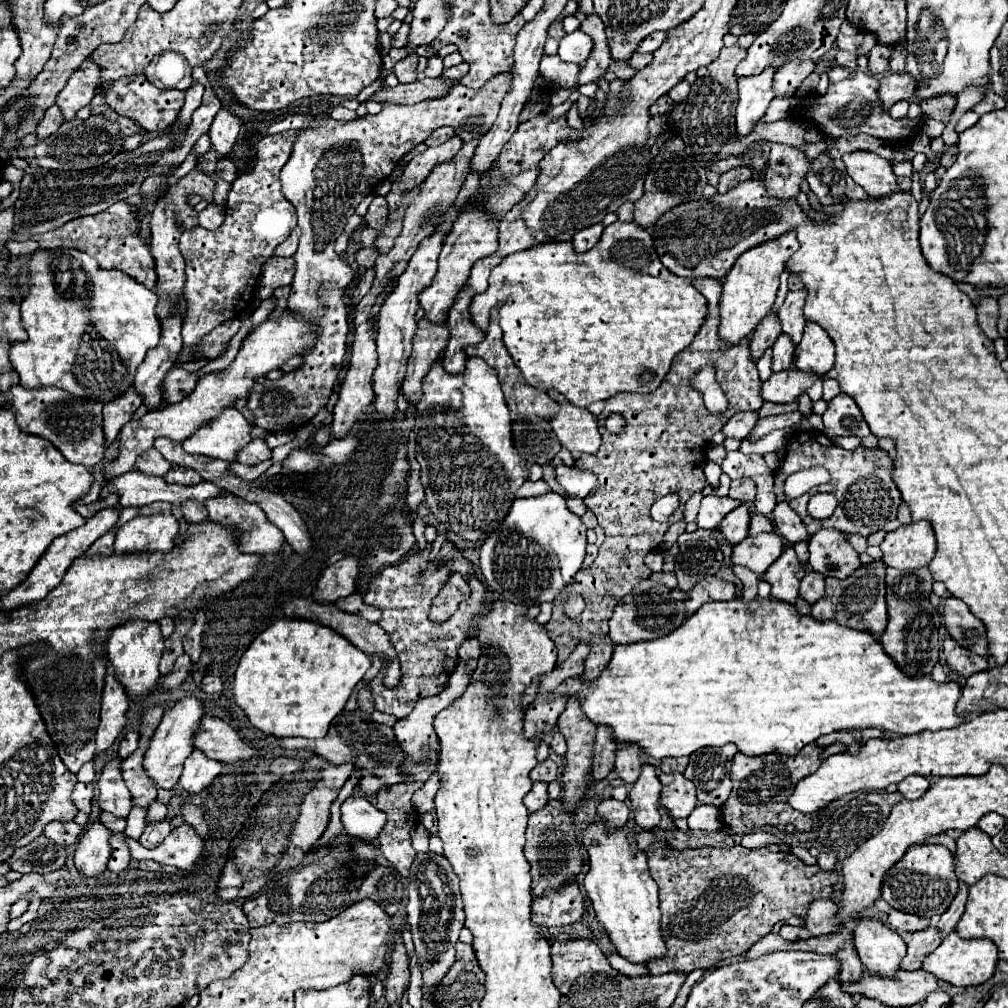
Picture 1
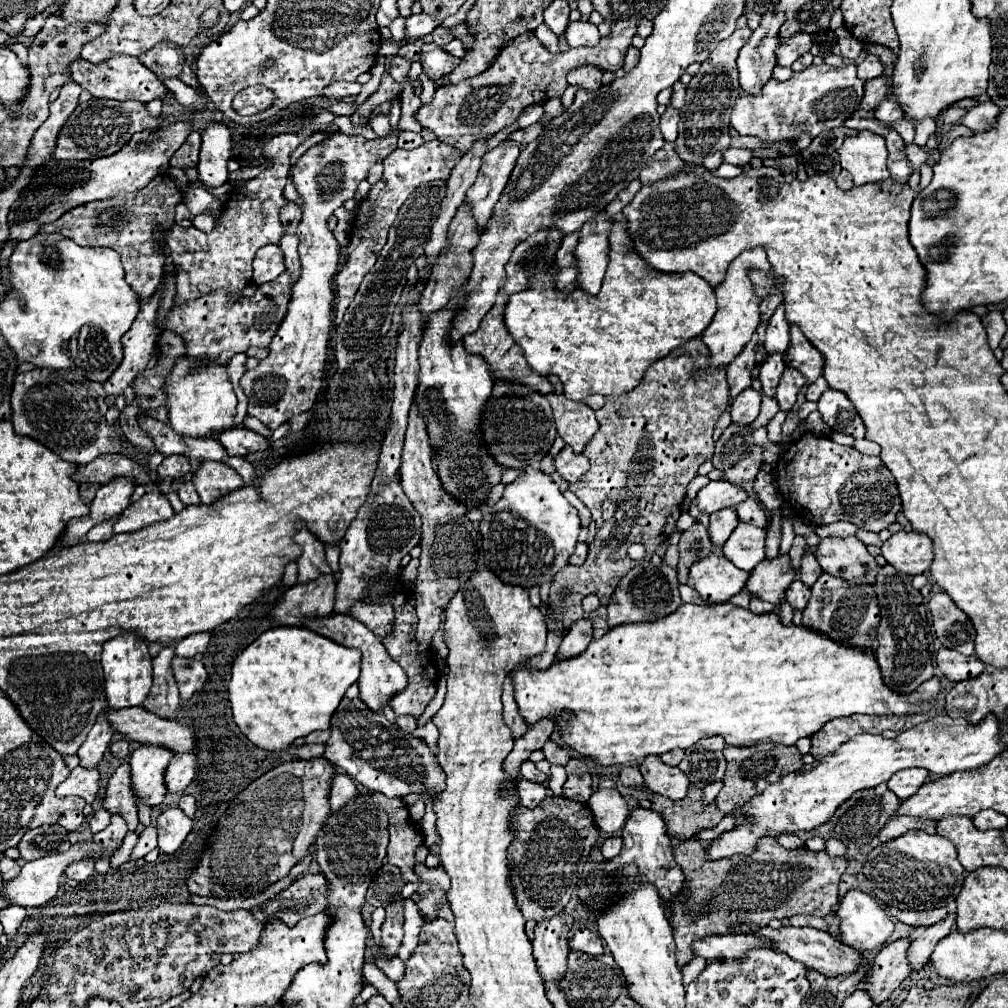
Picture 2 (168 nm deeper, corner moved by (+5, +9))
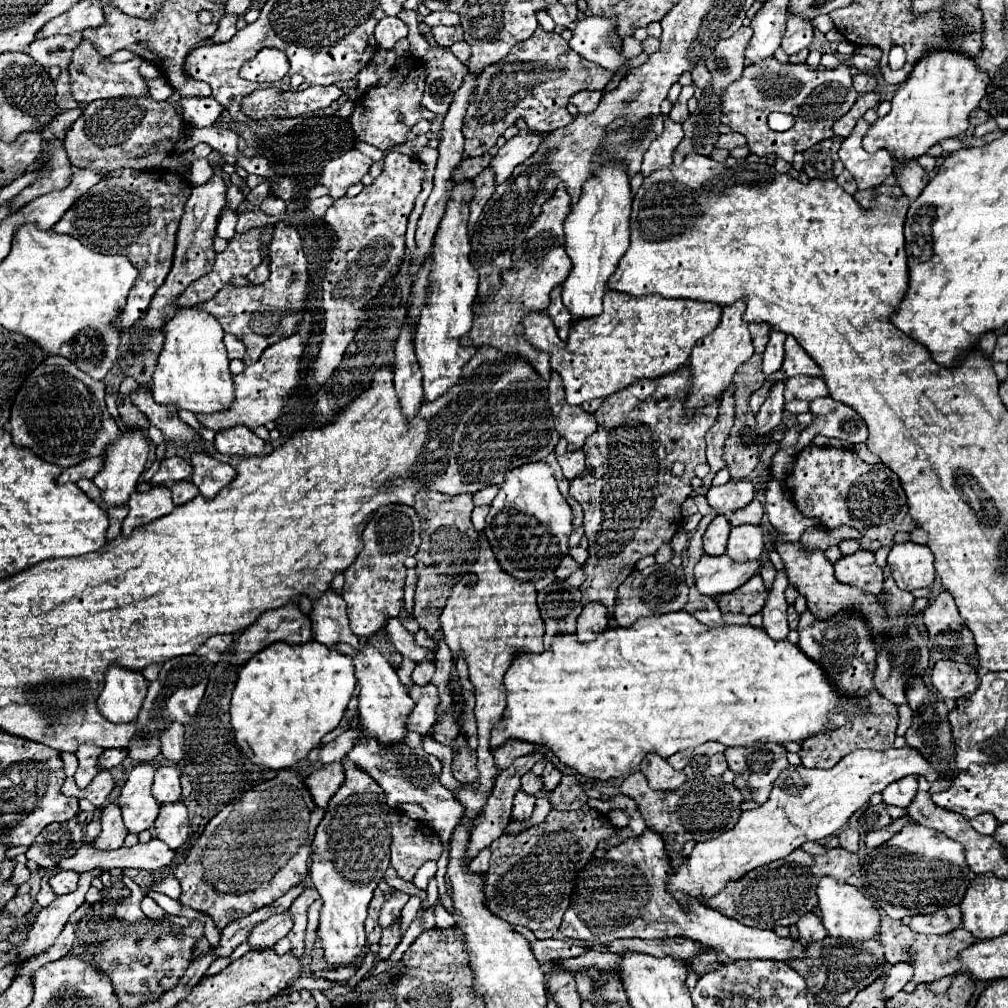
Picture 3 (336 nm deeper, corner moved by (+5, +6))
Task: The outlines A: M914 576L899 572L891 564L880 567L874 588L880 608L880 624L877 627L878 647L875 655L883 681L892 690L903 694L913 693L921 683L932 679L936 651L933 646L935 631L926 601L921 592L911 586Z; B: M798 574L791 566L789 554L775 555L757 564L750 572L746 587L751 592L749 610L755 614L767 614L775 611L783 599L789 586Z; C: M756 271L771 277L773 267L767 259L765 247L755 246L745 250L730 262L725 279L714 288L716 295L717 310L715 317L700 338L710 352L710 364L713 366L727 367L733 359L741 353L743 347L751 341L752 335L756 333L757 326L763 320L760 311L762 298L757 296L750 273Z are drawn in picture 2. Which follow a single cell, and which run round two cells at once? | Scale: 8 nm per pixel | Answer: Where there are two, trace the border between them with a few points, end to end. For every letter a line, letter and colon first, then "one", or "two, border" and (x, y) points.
A: one
B: two, border (752, 595), (758, 595), (772, 603), (776, 608)
C: one

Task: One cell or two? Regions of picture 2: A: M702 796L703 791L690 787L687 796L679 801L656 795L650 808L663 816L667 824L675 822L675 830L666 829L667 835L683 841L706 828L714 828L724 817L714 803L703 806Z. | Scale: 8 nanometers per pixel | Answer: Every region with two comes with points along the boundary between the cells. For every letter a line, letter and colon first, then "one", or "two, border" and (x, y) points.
A: one

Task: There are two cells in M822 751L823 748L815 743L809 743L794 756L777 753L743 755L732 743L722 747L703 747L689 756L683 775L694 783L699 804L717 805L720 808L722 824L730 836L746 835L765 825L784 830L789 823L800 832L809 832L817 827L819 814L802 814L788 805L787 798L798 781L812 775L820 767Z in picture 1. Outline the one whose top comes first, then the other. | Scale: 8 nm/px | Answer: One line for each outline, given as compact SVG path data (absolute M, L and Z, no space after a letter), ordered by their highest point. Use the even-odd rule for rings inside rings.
M728 743L722 747L703 747L689 756L683 775L694 783L697 802L721 807L732 792L731 765L738 749Z
M809 743L794 756L777 753L749 756L736 752L730 771L732 792L720 807L721 821L727 833L730 833L730 836L746 835L765 825L784 830L784 826L789 823L800 832L809 832L813 827L817 827L819 814L802 814L788 805L787 798L793 793L798 781L812 775L820 767L823 762L820 759L822 751L823 748L817 744Z

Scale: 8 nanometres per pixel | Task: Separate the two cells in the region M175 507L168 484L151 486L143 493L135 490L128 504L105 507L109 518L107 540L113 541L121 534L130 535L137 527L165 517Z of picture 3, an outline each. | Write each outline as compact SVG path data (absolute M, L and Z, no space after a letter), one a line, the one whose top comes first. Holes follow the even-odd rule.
M168 484L151 486L143 493L135 490L128 500L128 515L123 520L122 534L130 535L137 527L165 517L175 507Z
M128 504L106 506L105 510L109 518L109 528L107 529L107 540L113 541L122 534L122 524L128 515Z

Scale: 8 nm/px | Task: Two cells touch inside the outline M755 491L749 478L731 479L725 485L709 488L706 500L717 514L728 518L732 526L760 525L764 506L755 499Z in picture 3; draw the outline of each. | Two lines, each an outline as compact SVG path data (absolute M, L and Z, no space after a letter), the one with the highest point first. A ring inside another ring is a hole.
M749 478L731 479L725 485L708 489L706 500L717 514L728 518L733 511L742 509L755 499L755 487Z
M753 499L746 507L733 511L733 513L728 516L728 520L732 526L744 524L760 525L761 518L764 516L763 514L764 506L757 499Z

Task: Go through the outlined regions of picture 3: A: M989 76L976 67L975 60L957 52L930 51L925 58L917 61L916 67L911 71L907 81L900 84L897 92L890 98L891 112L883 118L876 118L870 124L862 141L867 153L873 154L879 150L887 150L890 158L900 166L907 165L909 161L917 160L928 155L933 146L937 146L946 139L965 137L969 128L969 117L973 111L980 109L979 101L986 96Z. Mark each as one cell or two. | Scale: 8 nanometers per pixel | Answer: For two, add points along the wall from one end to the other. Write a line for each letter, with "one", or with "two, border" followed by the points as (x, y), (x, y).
A: one

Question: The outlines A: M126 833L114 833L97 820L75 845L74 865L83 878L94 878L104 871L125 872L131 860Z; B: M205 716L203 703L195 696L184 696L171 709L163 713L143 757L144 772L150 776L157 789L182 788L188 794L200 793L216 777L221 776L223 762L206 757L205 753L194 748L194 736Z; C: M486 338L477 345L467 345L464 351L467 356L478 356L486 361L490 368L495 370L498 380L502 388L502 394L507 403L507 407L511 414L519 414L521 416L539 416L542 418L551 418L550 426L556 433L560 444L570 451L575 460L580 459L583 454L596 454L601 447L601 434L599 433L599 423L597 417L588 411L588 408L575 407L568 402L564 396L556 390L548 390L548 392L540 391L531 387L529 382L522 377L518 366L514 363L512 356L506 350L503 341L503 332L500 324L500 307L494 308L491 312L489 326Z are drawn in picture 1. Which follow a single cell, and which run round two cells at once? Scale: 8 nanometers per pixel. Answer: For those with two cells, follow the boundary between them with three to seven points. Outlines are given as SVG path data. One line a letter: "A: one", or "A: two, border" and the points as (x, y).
A: two, border (112, 832), (108, 840), (110, 854), (107, 861), (107, 869)
B: two, border (195, 748), (183, 761), (179, 779), (176, 783), (177, 787)
C: two, border (548, 392), (547, 394), (559, 405), (558, 410), (550, 417)

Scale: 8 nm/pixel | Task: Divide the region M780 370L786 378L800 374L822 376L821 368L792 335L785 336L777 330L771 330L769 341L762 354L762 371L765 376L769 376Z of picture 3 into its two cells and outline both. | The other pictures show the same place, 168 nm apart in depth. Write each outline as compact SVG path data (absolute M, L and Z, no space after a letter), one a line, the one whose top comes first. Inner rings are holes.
M771 330L766 349L762 354L762 371L765 376L780 371L784 361L786 336L777 330Z
M792 335L786 336L781 371L786 375L786 378L800 374L815 377L822 376L821 368L807 355L807 352Z

